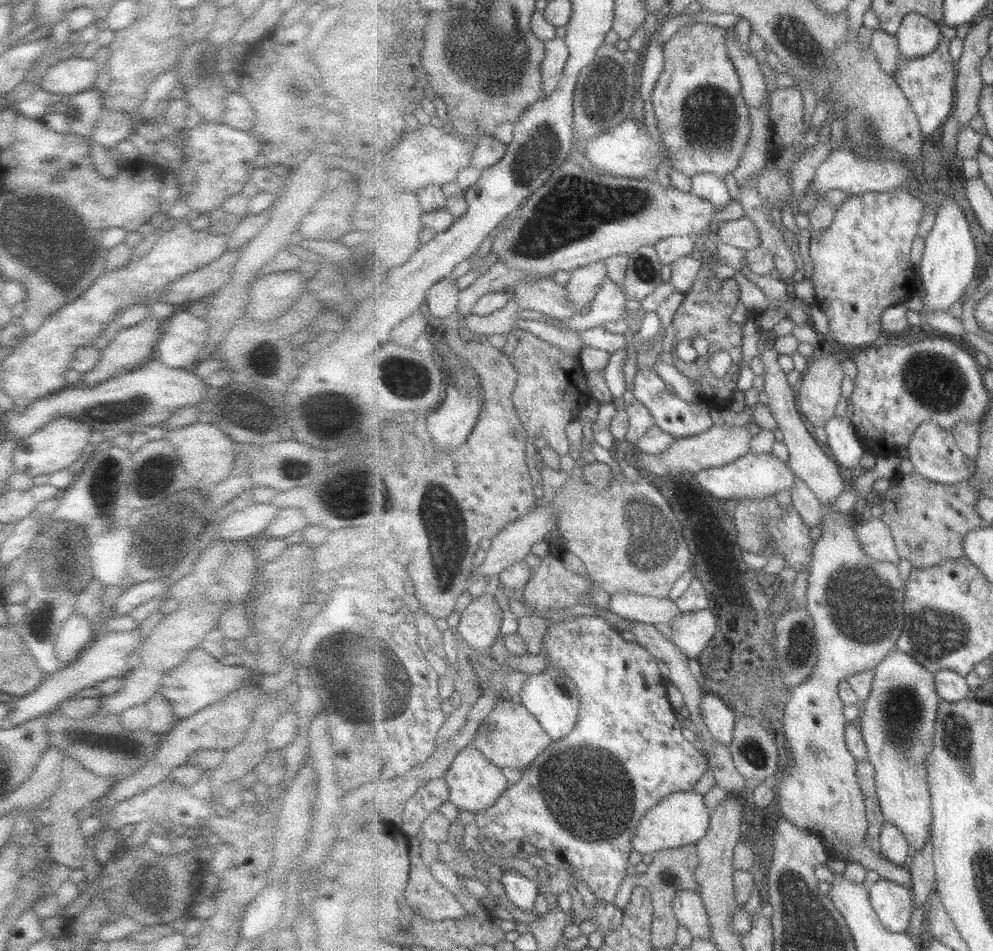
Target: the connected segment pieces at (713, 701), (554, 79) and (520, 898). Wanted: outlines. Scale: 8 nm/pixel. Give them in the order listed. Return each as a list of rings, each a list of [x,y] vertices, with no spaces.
[[[711,694],[704,696],[700,705],[701,716],[716,742],[731,746],[738,714],[729,708],[721,698]]]
[[[555,37],[546,40],[546,58],[542,65],[544,82],[544,97],[547,98],[557,89],[565,72],[565,66],[569,60],[570,50],[566,39]]]
[[[515,871],[515,876],[513,874],[505,876],[503,884],[505,884],[509,899],[515,902],[523,912],[529,912],[535,906],[539,894],[543,891],[542,882],[539,879],[531,880],[517,871]]]

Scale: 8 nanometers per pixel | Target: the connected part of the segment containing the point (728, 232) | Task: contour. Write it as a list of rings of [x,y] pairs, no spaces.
[[[749,218],[726,221],[719,224],[715,232],[717,240],[730,244],[743,251],[759,248],[762,244],[759,227]]]

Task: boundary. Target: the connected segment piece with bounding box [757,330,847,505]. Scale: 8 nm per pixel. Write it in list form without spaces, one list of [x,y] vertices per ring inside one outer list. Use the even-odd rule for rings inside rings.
[[[760,330],[758,345],[758,358],[764,365],[764,390],[768,396],[768,407],[771,409],[778,428],[782,432],[782,442],[786,445],[789,452],[787,460],[790,469],[802,480],[808,488],[815,494],[821,504],[831,504],[836,498],[842,498],[846,490],[847,483],[841,476],[841,468],[833,458],[827,456],[827,452],[821,448],[821,444],[813,438],[813,434],[807,430],[806,418],[801,416],[798,407],[798,396],[793,392],[794,387],[789,384],[787,374],[783,372],[779,364],[779,352],[775,350],[775,340],[777,336],[773,331]]]

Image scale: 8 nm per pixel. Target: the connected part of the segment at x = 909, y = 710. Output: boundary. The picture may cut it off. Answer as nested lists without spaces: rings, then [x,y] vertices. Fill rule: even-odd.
[[[893,650],[875,668],[872,694],[863,706],[858,725],[868,746],[868,761],[876,770],[876,791],[885,820],[905,834],[918,853],[932,838],[932,793],[928,783],[928,754],[932,752],[938,710],[942,699],[937,693],[936,676],[913,655]]]

